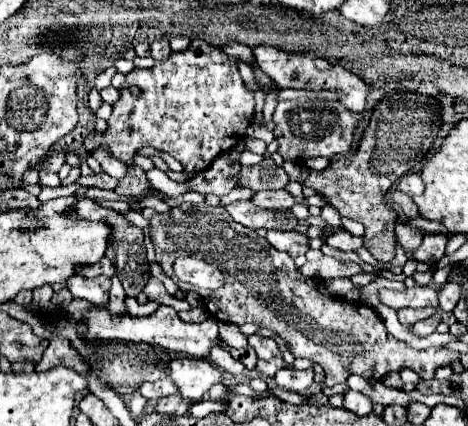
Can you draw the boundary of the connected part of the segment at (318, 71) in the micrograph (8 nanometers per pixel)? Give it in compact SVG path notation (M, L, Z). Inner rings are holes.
M254 47L254 55L258 59L258 67L262 69L264 75L268 75L272 79L274 85L278 85L280 89L306 89L306 91L336 91L338 93L338 101L352 113L364 113L364 105L366 105L366 95L368 95L368 85L354 75L352 71L340 67L340 65L330 65L328 61L316 57L314 53L286 53L282 49L276 47Z

